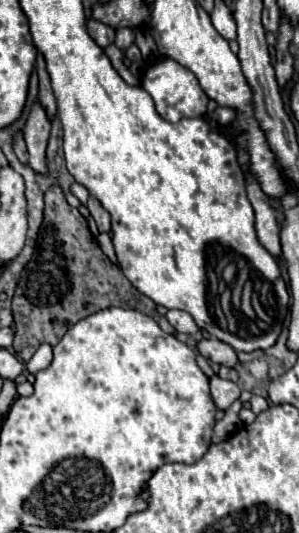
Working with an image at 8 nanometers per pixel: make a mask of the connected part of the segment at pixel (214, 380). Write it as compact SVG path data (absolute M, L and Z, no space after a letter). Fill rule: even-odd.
M220 376L210 378L210 396L218 410L226 410L234 400L240 398L240 386L236 382L224 380Z

